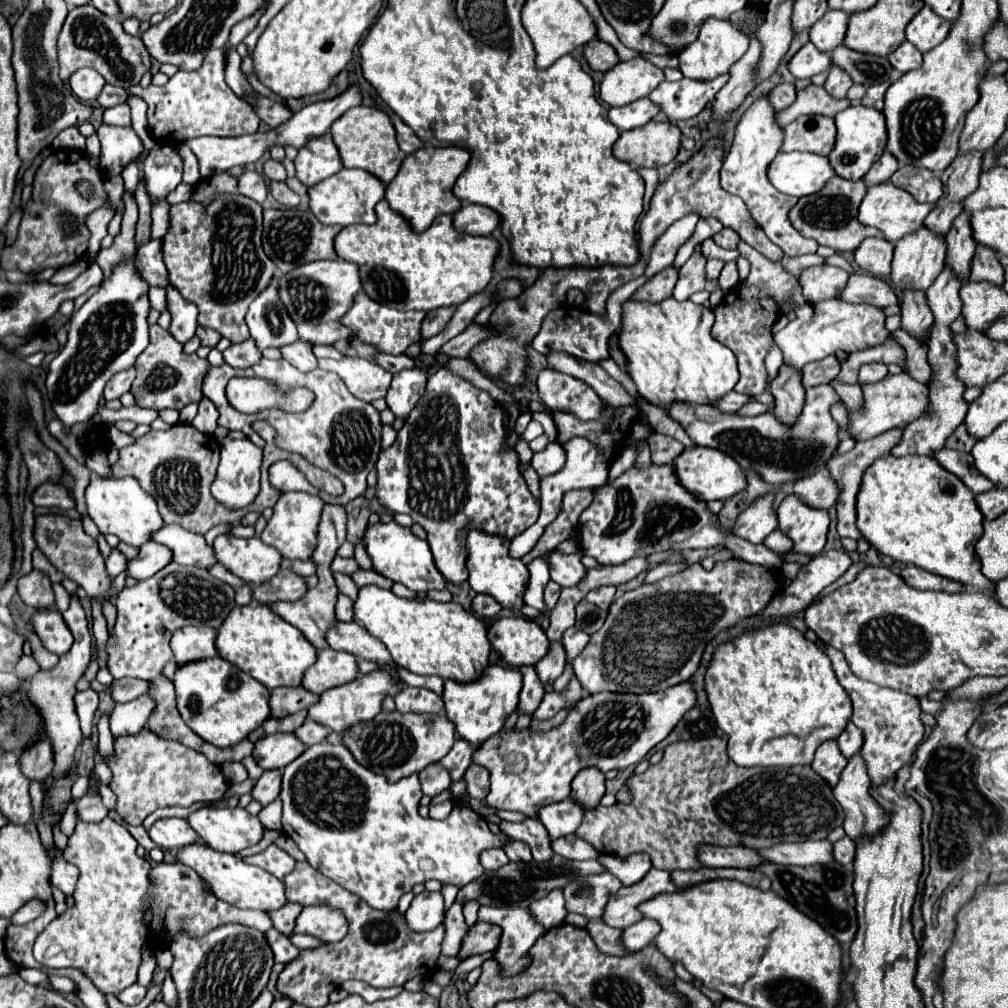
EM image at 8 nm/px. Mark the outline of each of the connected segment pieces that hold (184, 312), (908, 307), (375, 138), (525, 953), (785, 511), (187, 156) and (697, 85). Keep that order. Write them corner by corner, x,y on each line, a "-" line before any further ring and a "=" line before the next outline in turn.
167,285
167,307
171,307
171,325
169,325
169,333
175,335
175,339
179,343
187,343
189,337
195,335
195,327
197,327
197,307
195,303
189,303
187,299
183,299
175,287
=
907,291
901,301
901,329
907,331
913,339
925,341
929,327
933,323
931,311
927,311
925,291
=
351,107
343,117
339,117
333,125
331,125
331,135
333,141
341,153
343,165
347,169
357,167
357,169
365,169
369,173
373,173
375,177
379,177
383,183
389,183
395,173
401,167
403,161
403,151
397,145
395,139
395,129
393,123
389,119
387,113
373,109
373,107
=
483,907
479,921
493,923
503,929
503,939
499,939
499,945
493,951
493,959
501,967
499,975
513,977
523,973
531,965
529,949
545,929
527,915
527,909
515,907
=
789,495
781,503
777,519
779,519
777,529
793,541
793,547
787,553
801,553
801,555
821,553
829,529
827,511
813,511
811,507
803,505
801,499
=
179,143
177,145
183,161
185,161
185,171
183,171
183,183
189,183
189,185
195,185
201,175
199,175
199,163
197,163
197,157
193,155
193,151
185,145
185,143
=
721,75
719,79
713,79
709,83
691,81
691,79
681,79
673,83
663,81
649,95
649,99
669,117
669,121
691,119
699,111
703,111
709,101
715,99
723,83
727,83
727,75

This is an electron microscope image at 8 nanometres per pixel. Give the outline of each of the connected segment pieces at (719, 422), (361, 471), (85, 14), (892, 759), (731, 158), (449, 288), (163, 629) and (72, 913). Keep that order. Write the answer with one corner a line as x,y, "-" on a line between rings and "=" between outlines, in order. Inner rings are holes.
817,385
807,389
805,395
805,407
795,427
783,427
771,413
737,417
733,413
721,413
715,407
697,403
671,403
665,411
685,429
695,445
713,447
731,455
743,469
757,471
767,483
789,483
813,473
821,463
827,463
839,443
839,427
829,413
831,405
839,401
835,389
831,385
=
261,359
257,365
247,367
247,369
235,369
227,363
223,365
209,365
205,377
203,377
203,395
209,397
213,401
213,405
219,411
219,425
225,429
237,429
243,431
247,435
249,441
253,441
257,447
263,447
265,441
251,429
251,423
257,419
267,419
275,431
277,431
277,445
287,449
287,451
295,451
299,455
303,455
309,463
329,471
331,475
339,477
345,485
345,493
341,497
331,497
325,491
315,491
311,487
309,493
319,495
323,501
333,503
333,505
347,505
349,501
353,501
355,497
359,497
365,489
367,489
367,475
369,471
375,467
379,451
381,451
381,419
379,419
379,411
375,407
371,407
369,403
353,397
347,387
341,383
339,375
335,373
327,373
321,369
313,369
313,371
299,371
295,369
291,363
287,363
285,359
-
231,377
257,377
257,379
267,379
273,385
277,385
281,391
291,391
293,387
307,387
309,391
313,391
315,399
311,403
311,407
303,413
287,413
281,409
263,409
257,413
239,413
235,407
229,405
227,397
225,397
225,385
=
81,5
69,11
57,47
59,47
59,59
57,59
59,75
63,81
69,79
71,71
91,67
97,73
101,73
107,83
127,89
131,85
137,85
141,77
151,69
151,55
145,51
141,37
125,33
117,17
107,17
91,5
=
821,639
815,641
831,659
833,663
833,671
839,679
839,683
845,687
845,691
851,697
853,703
853,715
851,721
863,731
863,749
861,755
867,763
867,771
871,777
871,783
887,783
887,779
893,779
897,775
897,771
913,759
915,747
923,741
925,735
925,727
919,719
921,709
919,709
919,701
913,695
907,695
903,691
895,691
895,689
883,689
871,681
859,679
847,665
845,655
823,643
=
767,93
755,99
745,113
741,115
737,127
735,127
735,139
729,149
729,155
721,167
721,187
729,191
731,195
737,195
745,201
747,209
751,211
751,217
757,221
757,225
765,231
765,235
781,247
781,251
789,257
803,255
803,253
815,253
817,241
803,237
789,221
787,213
797,203
795,197
779,193
767,179
767,167
775,159
783,145
783,129
775,121
775,109
767,99
=
385,199
375,211
375,225
343,227
335,237
335,251
341,259
359,265
363,291
377,303
393,309
399,307
399,311
411,311
407,307
433,311
439,307
459,305
491,283
495,259
499,255
497,239
457,231
453,227
453,215
439,215
427,231
415,233
=
169,563
153,577
125,587
115,601
117,621
107,639
107,669
115,679
155,679
173,661
169,647
171,635
185,625
219,629
235,607
233,597
233,587
211,577
207,569
183,567
179,563
=
111,817
99,823
77,823
63,851
63,859
79,869
75,903
51,921
35,941
33,957
41,965
75,967
105,995
119,993
137,981
141,947
147,939
143,911
147,909
147,871
151,865
137,857
135,849
133,835

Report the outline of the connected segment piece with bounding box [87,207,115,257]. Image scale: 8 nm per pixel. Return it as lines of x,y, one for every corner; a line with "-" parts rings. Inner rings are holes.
97,209
87,217
87,227
91,231
91,239
89,239
89,255
95,257
99,253
99,245
101,239
107,235
107,225
111,221
115,213
111,213
111,209

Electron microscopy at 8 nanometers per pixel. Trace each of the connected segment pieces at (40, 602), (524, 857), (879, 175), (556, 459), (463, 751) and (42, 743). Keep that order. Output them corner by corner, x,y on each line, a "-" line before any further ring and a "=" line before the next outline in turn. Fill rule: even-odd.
33,569
23,575
17,583
17,591
21,599
35,609
55,609
55,593
49,577
43,571
=
511,841
511,843
507,843
507,845
503,847
503,851
507,853
507,857
509,857
511,861
531,861
531,851
529,851
529,847
527,847
525,843
521,843
521,841
=
883,153
881,155
881,159
869,169
869,173
863,177
863,181
865,181
865,185
879,185
879,183
885,183
885,181
889,181
891,179
891,175
897,171
897,167
899,167
899,163
897,163
897,159
891,155
891,153
=
549,443
543,451
533,453
531,467
537,471
539,477
551,475
551,471
559,471
563,467
563,449
559,443
=
459,739
439,763
449,771
451,779
459,779
459,775
465,775
467,767
471,765
471,755
473,755
473,745
=
39,739
31,747
23,749
19,753
19,761
21,761
21,771
29,779
43,781
51,773
51,767
53,767
49,739

